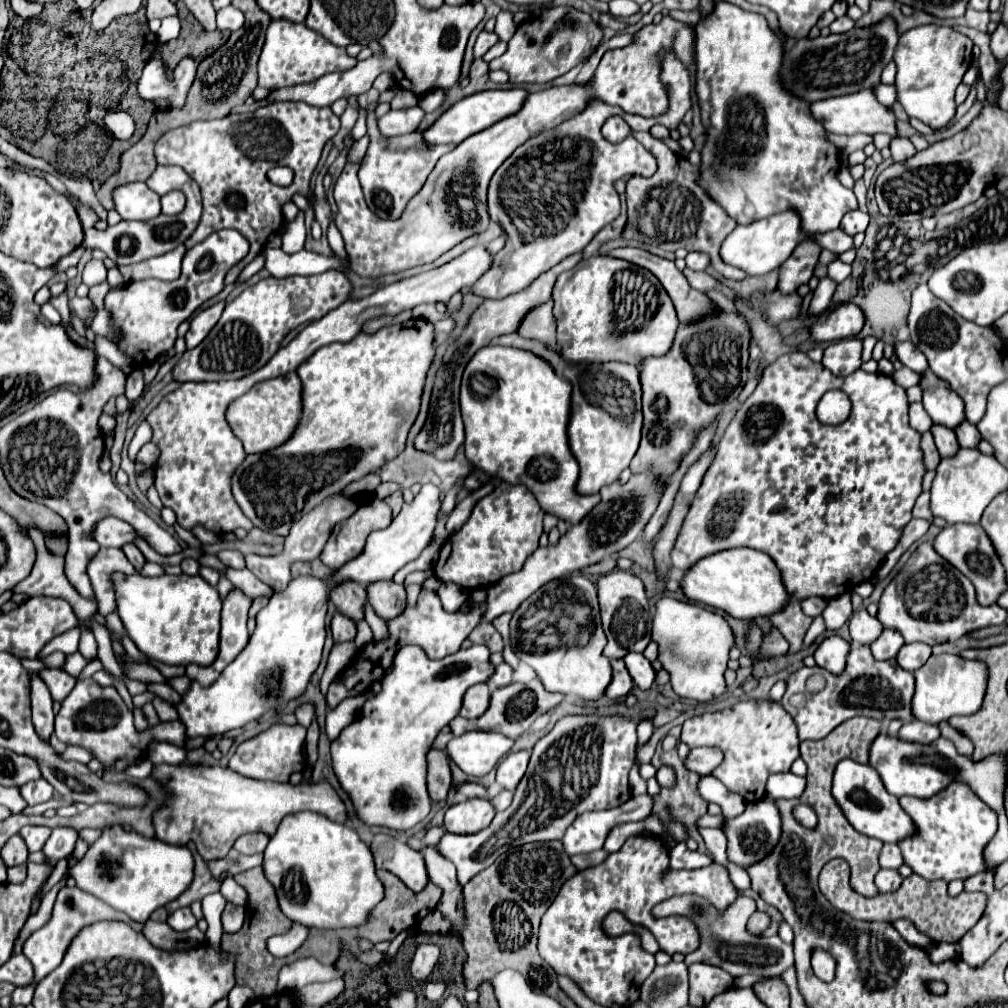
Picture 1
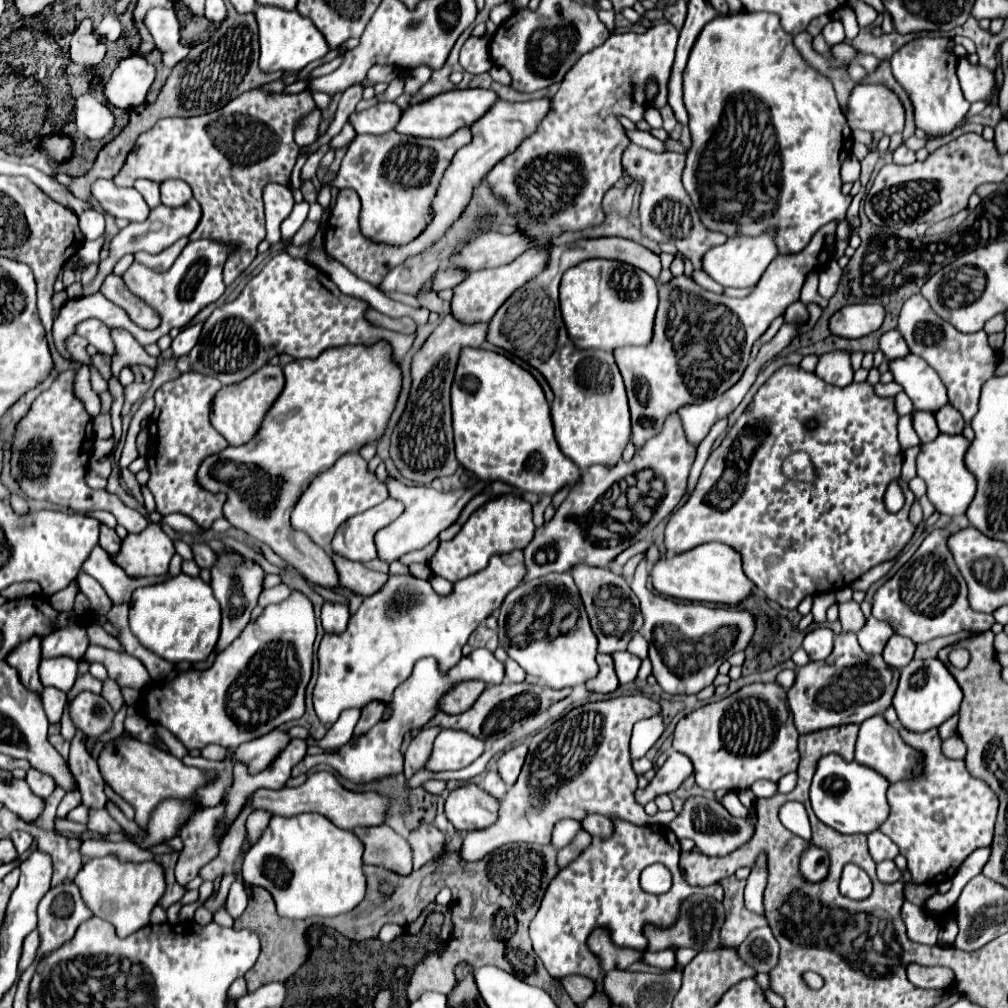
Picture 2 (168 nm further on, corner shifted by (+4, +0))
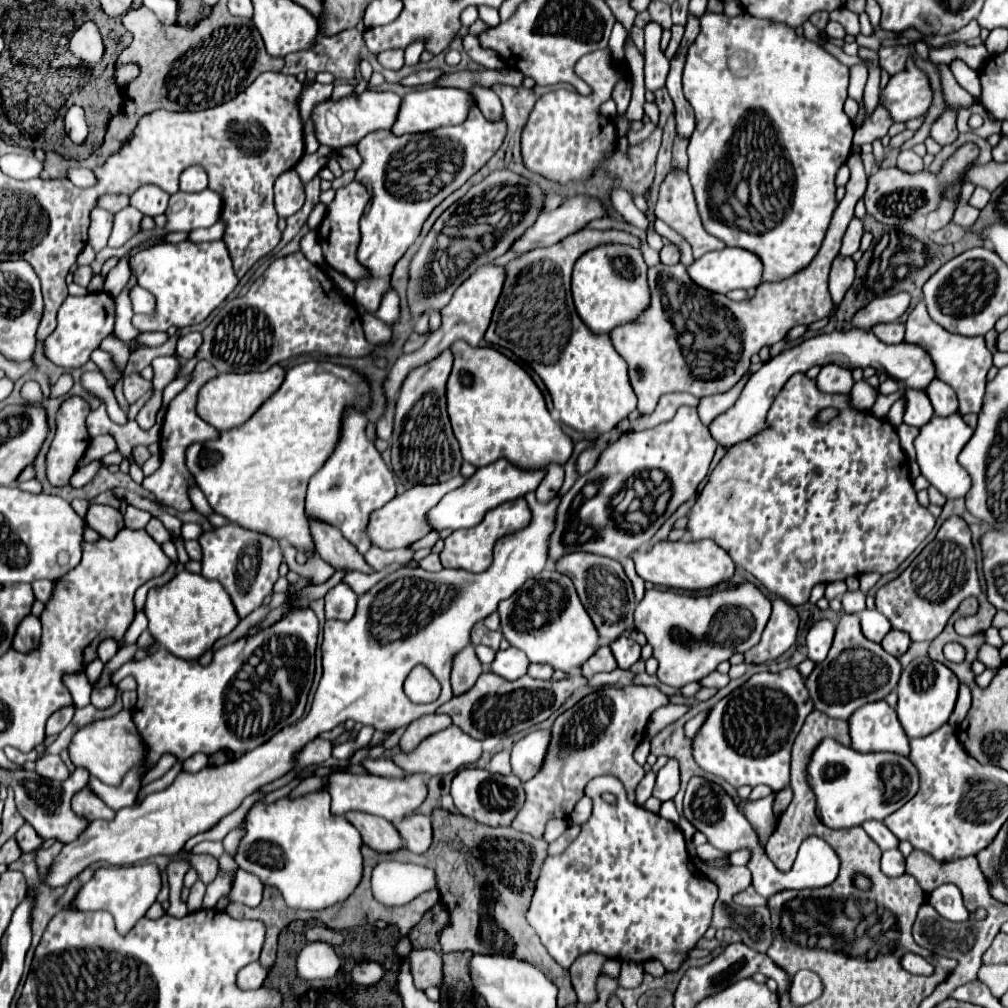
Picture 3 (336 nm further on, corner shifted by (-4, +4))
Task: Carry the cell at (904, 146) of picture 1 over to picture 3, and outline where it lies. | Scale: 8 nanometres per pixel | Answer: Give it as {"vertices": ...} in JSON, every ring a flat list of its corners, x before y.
{"vertices":[[901,150,899,158,897,158,897,168,901,168,903,172,909,172,909,174,917,174,917,172,925,170,923,158,917,156,913,150]]}

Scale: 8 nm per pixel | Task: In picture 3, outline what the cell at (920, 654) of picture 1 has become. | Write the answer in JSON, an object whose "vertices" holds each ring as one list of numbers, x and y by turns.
{"vertices":[[891,630,887,632,887,636,881,640,881,646,885,648,885,652,889,652,891,656,899,658,901,654,907,652,911,640,909,640,909,634,901,632,901,630]]}

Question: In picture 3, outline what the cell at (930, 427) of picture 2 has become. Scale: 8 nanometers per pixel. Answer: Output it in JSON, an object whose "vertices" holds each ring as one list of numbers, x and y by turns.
{"vertices":[[903,386,903,400,905,400,905,416,903,416,905,424,919,428,931,420,933,406,929,404,925,392,917,392,913,388]]}

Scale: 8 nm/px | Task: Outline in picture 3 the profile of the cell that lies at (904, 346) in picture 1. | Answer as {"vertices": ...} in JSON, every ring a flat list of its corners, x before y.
{"vertices":[[887,322,887,324,875,324,871,332,885,344,901,344,905,336,905,326,901,322]]}

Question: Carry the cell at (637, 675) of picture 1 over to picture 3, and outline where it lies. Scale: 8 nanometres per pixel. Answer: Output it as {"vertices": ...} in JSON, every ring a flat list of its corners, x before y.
{"vertices":[[619,636,613,644,609,644,609,648,611,648,619,668,623,668,623,670,627,670,631,664,635,664,641,658,641,654,639,654,641,646,627,636]]}

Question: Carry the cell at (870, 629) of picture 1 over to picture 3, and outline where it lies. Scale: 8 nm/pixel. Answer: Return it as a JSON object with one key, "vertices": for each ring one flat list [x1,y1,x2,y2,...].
{"vertices":[[861,590,845,592,841,602,843,602,843,612,863,612,865,610,865,594]]}

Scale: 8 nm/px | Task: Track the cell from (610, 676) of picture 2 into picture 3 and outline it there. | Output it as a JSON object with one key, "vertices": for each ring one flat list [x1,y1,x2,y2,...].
{"vertices":[[599,646,599,650,581,666,585,678,591,678,599,672,611,672,615,668,617,668,617,662,615,662,613,652,611,652,609,646]]}

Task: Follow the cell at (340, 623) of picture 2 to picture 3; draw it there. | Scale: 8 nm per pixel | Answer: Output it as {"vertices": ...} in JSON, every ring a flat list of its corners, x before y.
{"vertices":[[337,584,325,594,325,612,327,620,351,620,355,614,355,604,357,604,357,594,345,584]]}

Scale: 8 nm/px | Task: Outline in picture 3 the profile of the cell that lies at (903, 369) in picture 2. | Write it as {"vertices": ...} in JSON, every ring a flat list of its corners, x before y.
{"vertices":[[853,328,847,332,819,334,793,348,783,350,779,356,771,358,747,380,737,402,709,424,709,432,715,438,715,442,723,448,733,448,741,440,751,440,753,436,757,436,757,432,763,432,765,428,769,428,767,412,769,412,775,396,779,394,779,390,785,386,785,382,797,372,807,372,811,366,825,366,825,364,837,364,837,366,843,366,849,370,853,370,857,366,859,368,871,366,877,372,883,370,885,374,889,374,891,378,901,382,903,386,917,388,917,390,925,390,935,376,935,368,933,368,929,354,919,346,905,344,905,342,903,344,885,344,873,332,867,332,861,328]]}

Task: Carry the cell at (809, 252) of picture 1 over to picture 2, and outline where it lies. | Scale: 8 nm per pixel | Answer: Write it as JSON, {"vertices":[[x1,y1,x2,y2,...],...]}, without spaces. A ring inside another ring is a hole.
{"vertices":[[837,222,819,228,801,252,793,256,779,254,769,264,755,290,745,298,729,298,707,292,685,274,677,276,669,284,659,284,659,310,655,316,655,334,651,344,615,350,615,360,629,396,633,444,637,450,643,448,651,436,657,436,665,420,681,406,711,400,739,382,757,336,761,336,789,304,799,300,807,272,831,258,835,250,835,226],[667,334,681,336,671,340]]}

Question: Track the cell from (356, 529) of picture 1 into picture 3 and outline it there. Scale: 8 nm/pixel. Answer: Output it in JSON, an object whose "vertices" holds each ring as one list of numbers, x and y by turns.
{"vertices":[[459,474,455,476,453,480,447,480,447,482,441,482,441,484,433,484,433,486,415,486,403,494,397,494,393,498,393,502,385,504,381,510,375,510,371,514,371,520,369,520,369,538,373,542,373,546,379,546,379,548,385,548,385,550,391,550,391,548,409,548,413,542,421,540,423,536,427,536,431,532,431,526,429,526,429,520,427,520,427,512,439,504,439,500,451,492,453,488,459,488,461,484,465,484,465,478]]}

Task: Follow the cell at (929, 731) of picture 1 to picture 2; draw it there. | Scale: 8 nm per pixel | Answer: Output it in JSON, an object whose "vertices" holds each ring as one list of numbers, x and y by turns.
{"vertices":[[899,728,899,734,909,746,927,754,927,770,911,782,905,780,889,786,887,800,891,806,891,816,879,830,889,836,907,858,907,868,913,882,941,884,955,876,957,868,975,848,991,844,999,802,983,780,977,780,967,772,963,760,951,762,943,756,937,728,921,734]]}

